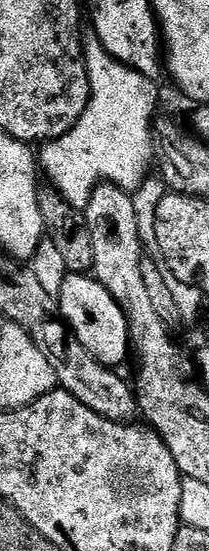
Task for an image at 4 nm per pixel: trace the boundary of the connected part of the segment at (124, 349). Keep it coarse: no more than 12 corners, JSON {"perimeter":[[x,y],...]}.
{"perimeter":[[67,274],[60,318],[90,356],[130,354],[122,307],[96,277]]}

